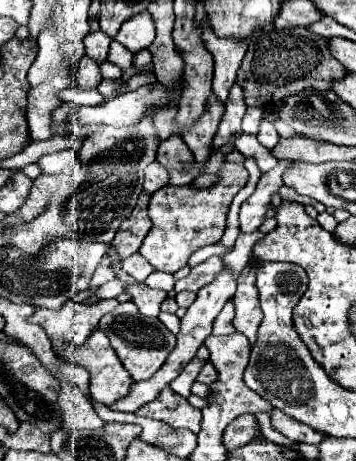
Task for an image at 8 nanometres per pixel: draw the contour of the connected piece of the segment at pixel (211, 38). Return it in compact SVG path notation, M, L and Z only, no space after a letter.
M205 19L205 23L203 23L203 43L205 43L207 51L211 51L211 55L215 59L213 93L215 93L215 97L219 101L225 101L227 95L229 95L231 85L235 83L237 69L241 65L241 59L245 57L247 45L245 45L243 39L239 39L239 43L235 43L233 39L217 37L211 31L209 19Z

